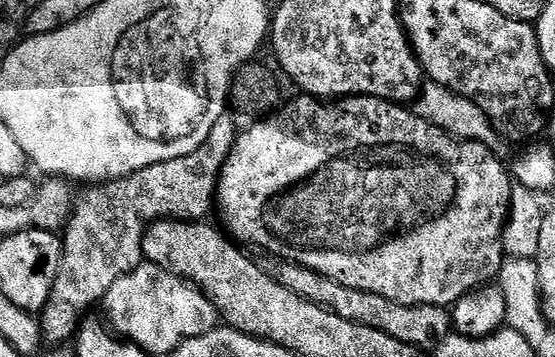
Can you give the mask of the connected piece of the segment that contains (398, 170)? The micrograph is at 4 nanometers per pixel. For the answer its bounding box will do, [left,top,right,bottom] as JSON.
[216,95,512,307]

